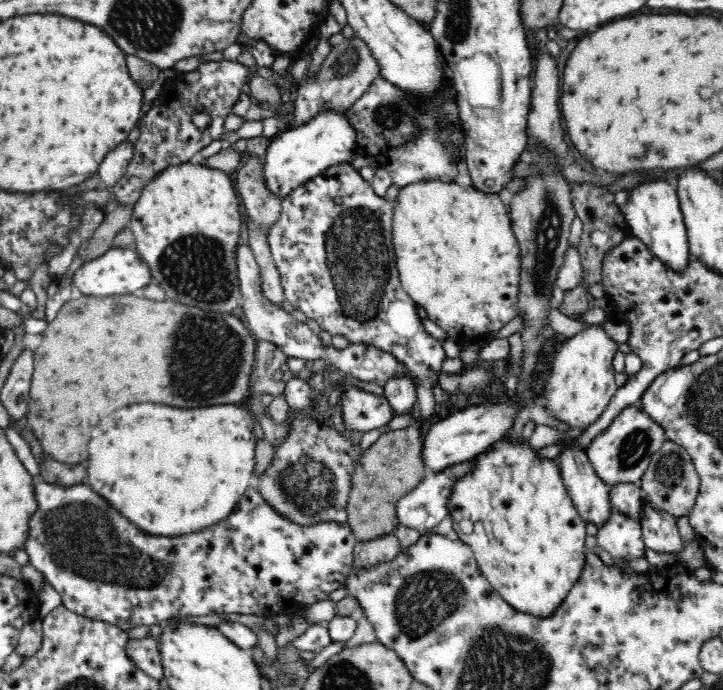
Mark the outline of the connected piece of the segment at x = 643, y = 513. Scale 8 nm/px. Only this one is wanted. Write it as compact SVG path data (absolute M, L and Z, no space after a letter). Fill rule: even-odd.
M645 498L645 504L640 508L638 522L646 548L652 548L662 554L679 553L684 548L676 517L660 511L648 501L648 498Z

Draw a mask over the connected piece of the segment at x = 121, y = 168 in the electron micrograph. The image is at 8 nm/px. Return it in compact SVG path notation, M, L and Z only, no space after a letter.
M124 140L104 157L97 170L102 186L110 187L112 184L116 184L116 180L120 180L124 176L124 172L126 172L126 168L134 155L134 148L134 142Z

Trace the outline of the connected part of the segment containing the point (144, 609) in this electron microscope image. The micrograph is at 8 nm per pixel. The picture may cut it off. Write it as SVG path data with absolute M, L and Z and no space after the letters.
M37 479L36 499L38 500L37 511L32 515L28 540L25 544L31 565L44 573L46 581L60 594L61 602L68 610L91 618L101 620L110 624L116 624L124 631L137 626L163 624L168 619L181 616L208 616L208 614L236 613L236 614L259 614L260 616L291 615L315 602L326 600L331 592L343 586L349 572L353 569L353 548L357 538L348 524L336 522L325 522L314 527L302 527L288 518L278 515L274 508L270 507L256 488L250 488L237 508L228 518L199 530L198 532L184 534L182 536L152 536L148 532L142 532L136 524L130 524L116 508L112 508L102 496L92 492L90 486L76 484L76 486L62 486L47 484L46 481Z

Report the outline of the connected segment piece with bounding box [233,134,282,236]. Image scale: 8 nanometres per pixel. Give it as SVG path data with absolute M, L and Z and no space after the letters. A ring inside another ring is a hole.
M262 134L245 140L250 158L234 172L235 189L242 196L249 218L254 219L258 229L267 236L282 212L282 198L278 198L268 188L264 176L265 156L271 139Z

